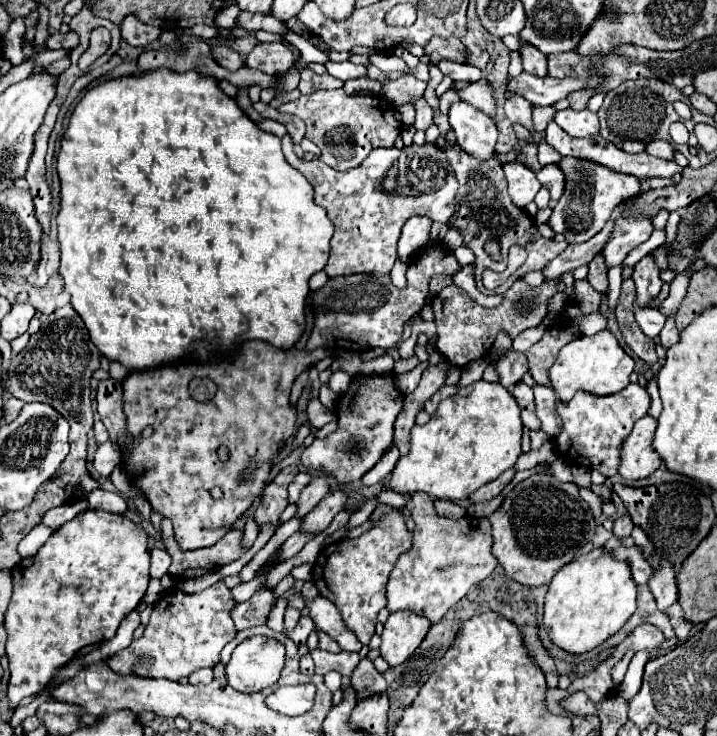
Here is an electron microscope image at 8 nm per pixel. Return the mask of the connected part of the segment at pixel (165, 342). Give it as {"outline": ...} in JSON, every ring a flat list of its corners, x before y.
{"outline":[[159,69,157,73,145,73,139,79,123,77,89,89,77,103,61,139,57,173,61,179,61,211,57,215,61,243,59,273,65,281,65,291,71,295,73,309,89,331,89,339,109,361,119,361,129,371,183,363,193,357,191,343,205,339,207,335,219,339,219,345,213,345,219,355,233,353,241,343,251,339,267,341,283,351,291,349,301,339,305,331,309,277,327,265,333,225,325,209,313,201,313,187,309,181,285,161,281,139,257,129,257,125,239,109,237,101,217,87,215,77,203,77,199,73,179,75]]}

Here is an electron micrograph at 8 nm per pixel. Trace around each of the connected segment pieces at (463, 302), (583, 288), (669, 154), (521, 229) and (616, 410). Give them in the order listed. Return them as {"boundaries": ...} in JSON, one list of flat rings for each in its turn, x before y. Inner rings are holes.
{"boundaries":[[[515,281,511,289,503,295,503,303,485,309,477,305,469,293,465,293,457,285,449,285,441,289,433,301,433,313,435,313,435,325,437,325,437,349,439,353,453,365,453,367,465,367,467,363,481,359,489,353,495,337,499,331,507,331,511,339,515,339,521,331,529,327,541,325,545,315,549,313,549,301,557,293,557,283,541,283,539,287,531,287,525,281]],[[575,281,575,297,571,297,571,303,577,305,583,313,593,313,599,307,599,301,605,295,595,293,595,289,589,285,589,281]],[[657,139,657,141,651,141,645,149,649,155,655,155,659,159,673,159,675,157,675,149,669,141,663,141,663,139]],[[449,147,445,149,447,153,447,161,453,167,457,181,459,181,459,189,457,189,457,205,455,205,455,217,451,217,449,227,457,227,463,233,465,245,473,249,473,253,477,255,477,263,475,263,475,279,477,279,477,289,481,293,487,295,495,295,495,291,489,291,483,287,481,283,481,275,485,269,493,269,493,271,503,271,505,269,505,257,511,245,521,245,527,251,527,273,529,271,541,271,545,269,545,265,563,251,563,245,567,245,567,241,557,243,551,239,541,237,541,233,537,231,535,221,517,205,511,203,509,195,507,195,507,183,505,183,505,175,503,175,503,167,497,161,497,155,493,155,491,161,475,161,473,157,467,157,467,153,463,153,459,147],[491,237,501,239,501,247,503,247,503,261,495,263,489,259,489,255,483,251,483,243]],[[629,383,621,393,611,397,591,397,589,393,577,393,571,403,557,403,557,413,563,419,563,431,555,437,561,459,571,465,597,469,605,477,617,475,621,441,631,433,637,419,645,417,651,405,651,397,639,383]]]}

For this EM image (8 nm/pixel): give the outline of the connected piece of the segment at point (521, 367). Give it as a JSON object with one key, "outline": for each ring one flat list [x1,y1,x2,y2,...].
{"outline":[[509,351,503,359,497,361,495,369,497,369,499,377,501,377,499,383,511,391,517,383,521,383,523,375,527,373,527,359,525,359,523,353]]}

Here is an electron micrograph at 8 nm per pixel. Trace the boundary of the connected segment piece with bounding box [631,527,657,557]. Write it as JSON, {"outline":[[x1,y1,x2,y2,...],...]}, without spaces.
{"outline":[[633,529,633,533,631,533,631,537,633,537,633,541,635,541,635,547,639,547,641,549,641,553,645,555,645,557,655,557,655,545,653,545,653,541,647,537,647,533,643,531,643,529]]}

